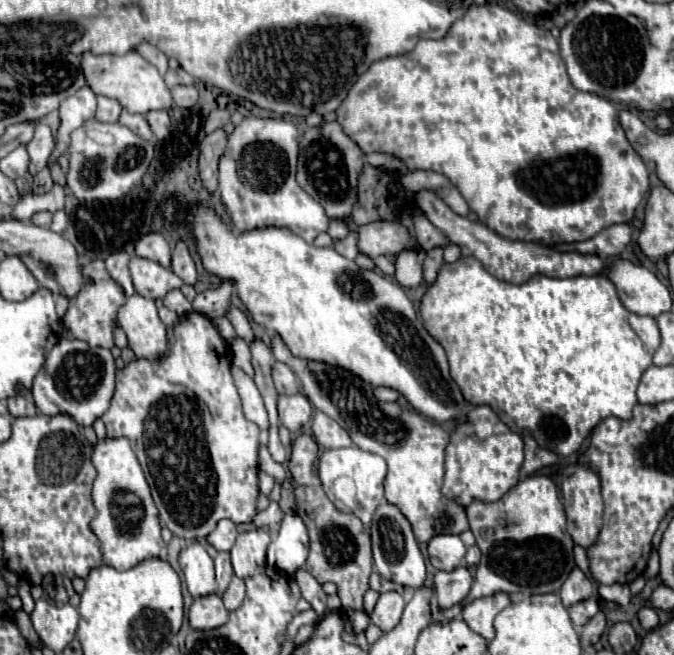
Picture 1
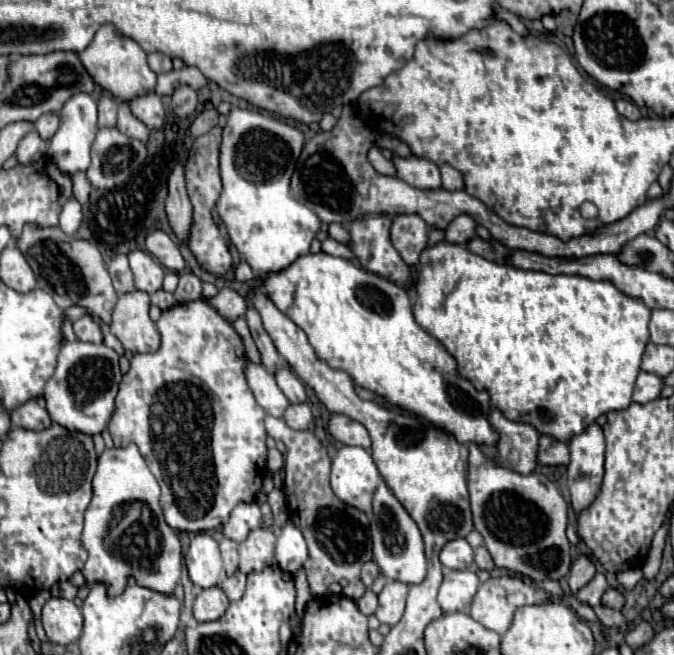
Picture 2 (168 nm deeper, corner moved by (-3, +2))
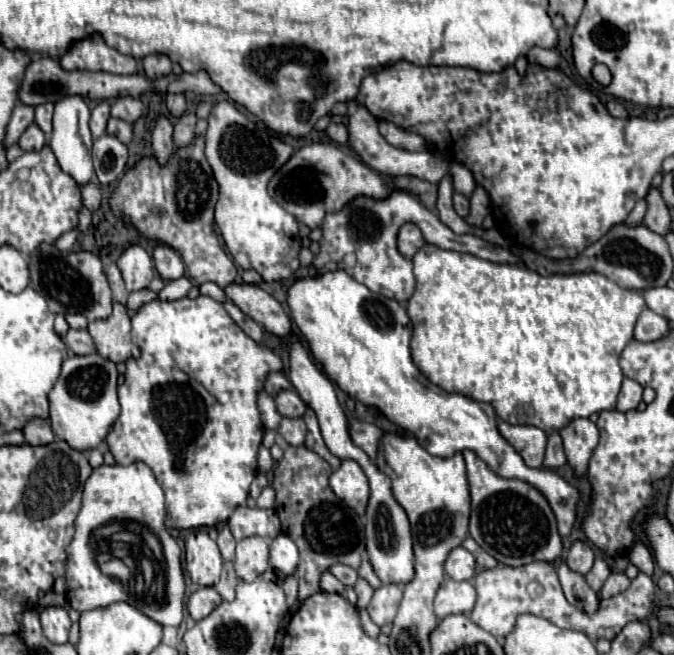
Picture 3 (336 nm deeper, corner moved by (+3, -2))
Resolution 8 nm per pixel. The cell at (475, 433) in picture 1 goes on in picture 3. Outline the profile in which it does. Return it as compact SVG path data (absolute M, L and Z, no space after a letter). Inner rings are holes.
M497 419L497 427L499 433L509 441L509 445L513 445L515 451L523 457L525 465L533 469L539 469L543 465L545 443L547 443L545 431L529 425L509 425L501 419Z

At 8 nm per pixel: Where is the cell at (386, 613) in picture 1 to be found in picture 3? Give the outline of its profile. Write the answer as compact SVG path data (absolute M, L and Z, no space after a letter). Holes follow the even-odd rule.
M383 585L379 589L375 589L375 595L367 607L373 623L381 625L389 625L397 613L397 607L401 603L401 587L399 585Z

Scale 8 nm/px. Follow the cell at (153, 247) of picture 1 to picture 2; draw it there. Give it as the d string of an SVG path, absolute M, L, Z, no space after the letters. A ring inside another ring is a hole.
M151 231L147 235L147 241L145 241L145 247L147 251L159 259L159 263L163 267L167 267L169 271L183 271L185 269L185 259L177 247L177 243L173 243L173 239L163 233L163 231Z

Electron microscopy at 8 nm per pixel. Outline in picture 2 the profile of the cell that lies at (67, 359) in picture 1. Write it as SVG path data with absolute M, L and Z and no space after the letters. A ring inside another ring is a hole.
M73 341L63 343L57 369L53 377L45 385L45 403L51 419L65 429L79 431L85 435L97 435L101 433L113 411L115 411L115 397L121 383L121 371L119 371L119 355L103 345L103 343L85 343L85 341Z

